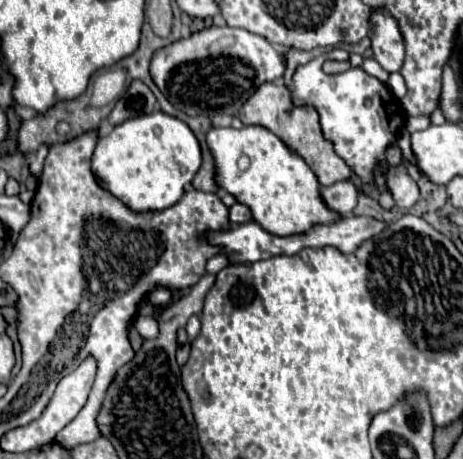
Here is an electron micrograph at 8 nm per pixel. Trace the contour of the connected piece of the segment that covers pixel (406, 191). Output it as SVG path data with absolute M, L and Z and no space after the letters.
M398 166L396 170L394 170L394 168L388 170L386 188L392 190L398 208L408 208L408 206L412 206L412 204L418 200L418 196L420 196L416 182L408 176L408 172L406 172L404 166Z

